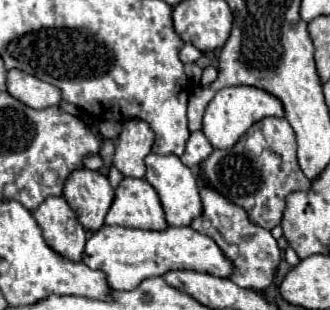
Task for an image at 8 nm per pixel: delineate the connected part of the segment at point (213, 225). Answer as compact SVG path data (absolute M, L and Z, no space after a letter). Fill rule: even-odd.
M198 176L198 182L200 182L200 196L202 196L204 212L200 218L196 218L190 224L190 228L194 228L196 232L200 232L204 236L210 236L220 246L224 256L234 266L234 272L230 274L230 280L234 284L238 284L242 288L266 290L272 284L274 272L282 260L278 242L270 234L270 230L250 222L242 208L238 208L236 204L230 204L224 196L218 196L218 192L214 192L214 188L206 188L206 184L202 182L200 176Z

